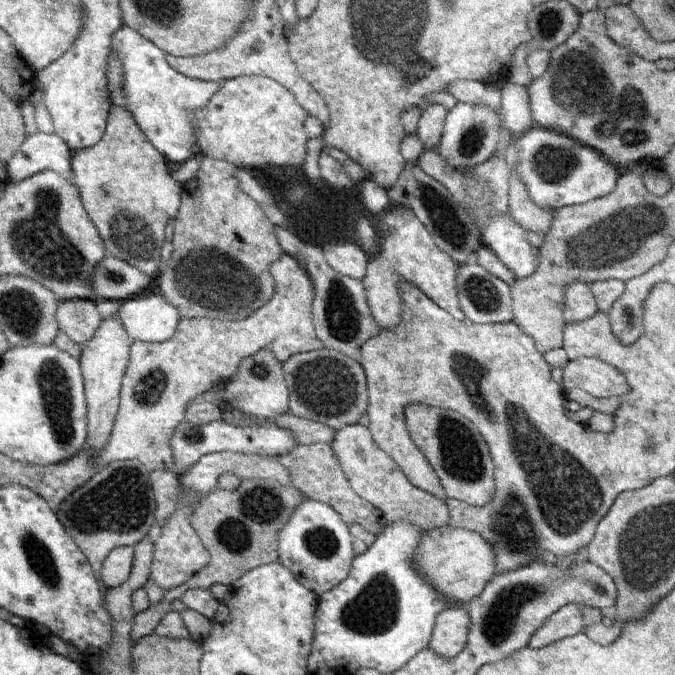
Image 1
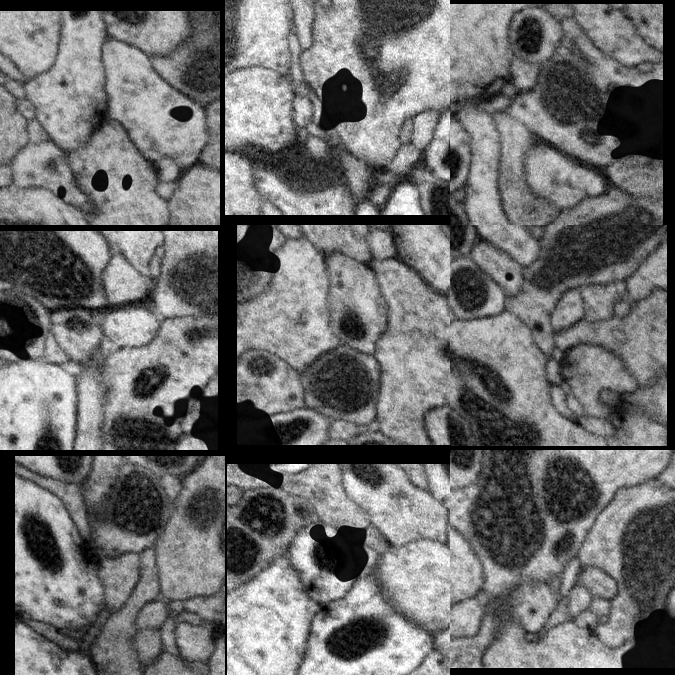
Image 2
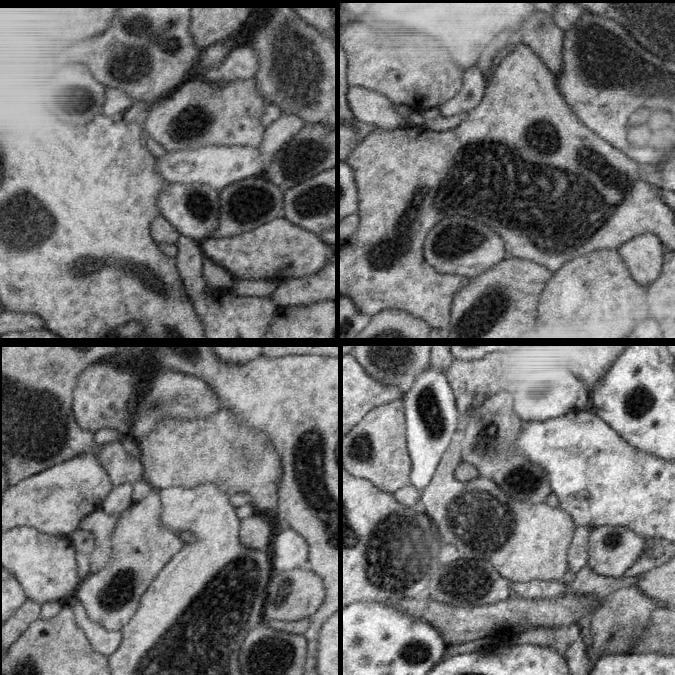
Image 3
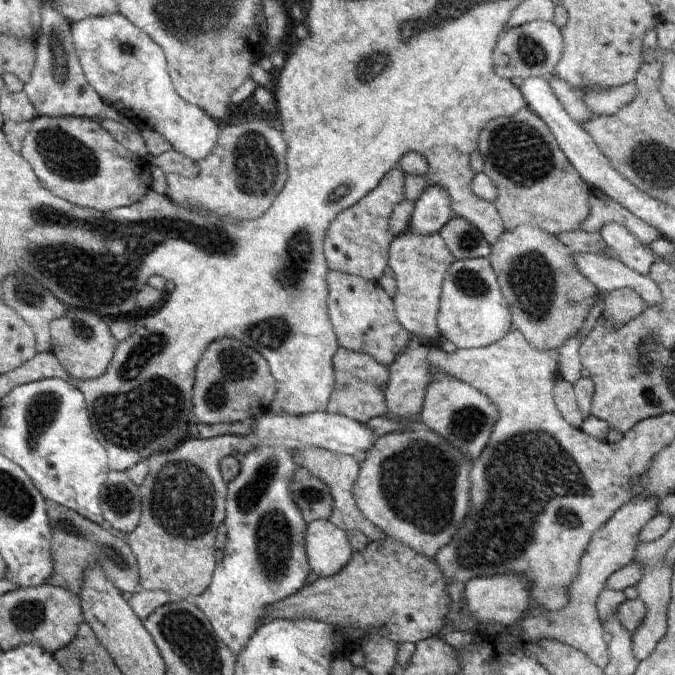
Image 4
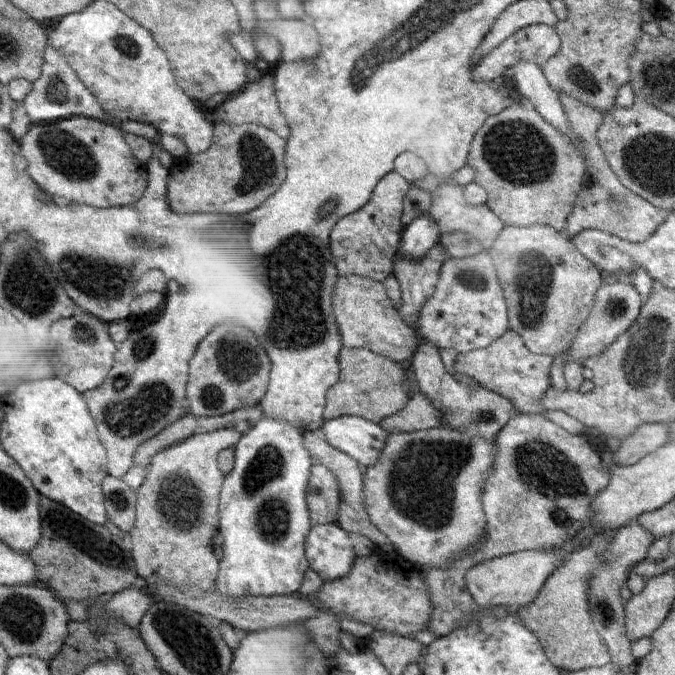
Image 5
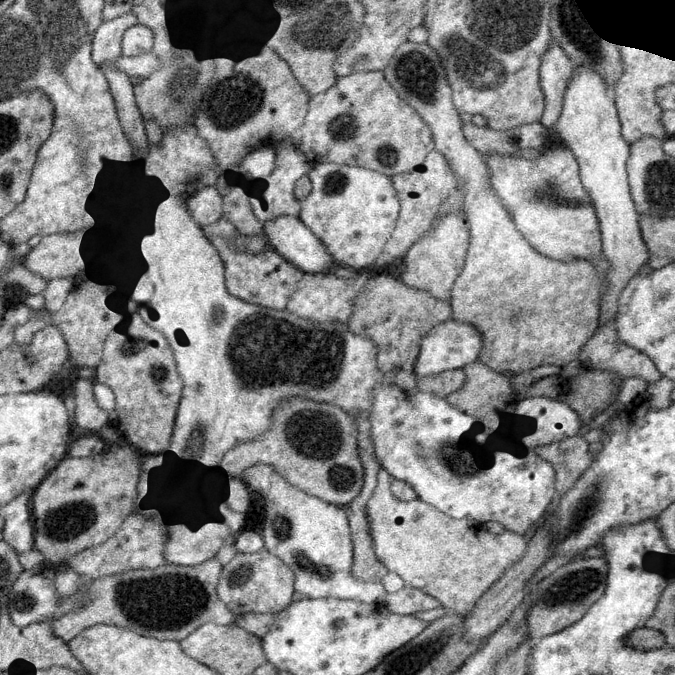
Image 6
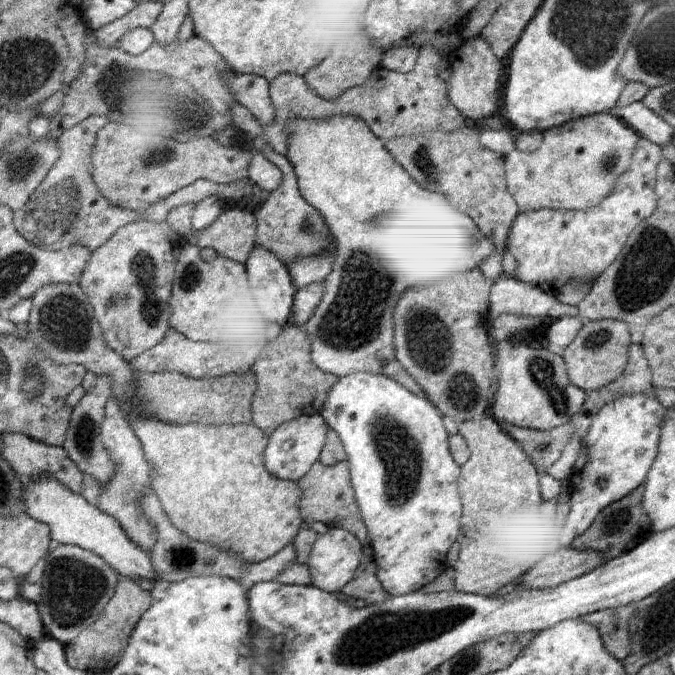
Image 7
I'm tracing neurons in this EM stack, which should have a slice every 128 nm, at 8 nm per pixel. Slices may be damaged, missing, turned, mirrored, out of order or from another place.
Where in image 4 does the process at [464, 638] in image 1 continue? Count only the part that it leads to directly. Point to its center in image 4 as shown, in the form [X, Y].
[505, 599]

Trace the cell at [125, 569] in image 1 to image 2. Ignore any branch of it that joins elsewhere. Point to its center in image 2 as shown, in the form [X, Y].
[119, 575]

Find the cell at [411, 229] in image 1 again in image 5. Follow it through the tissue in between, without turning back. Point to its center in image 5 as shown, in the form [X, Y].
[417, 279]

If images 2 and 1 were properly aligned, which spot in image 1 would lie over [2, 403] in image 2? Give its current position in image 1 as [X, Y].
[9, 398]

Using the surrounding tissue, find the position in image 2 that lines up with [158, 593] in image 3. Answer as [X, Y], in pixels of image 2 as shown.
[59, 212]

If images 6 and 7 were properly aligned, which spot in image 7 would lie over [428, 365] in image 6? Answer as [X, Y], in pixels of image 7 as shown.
[328, 432]

